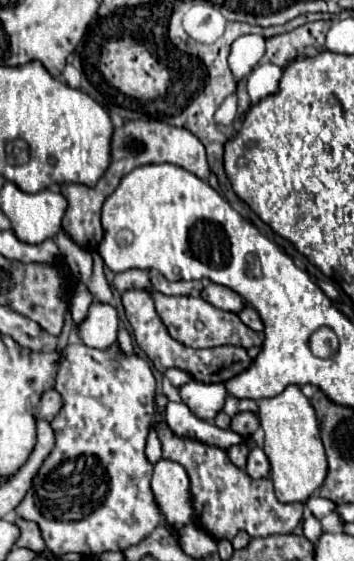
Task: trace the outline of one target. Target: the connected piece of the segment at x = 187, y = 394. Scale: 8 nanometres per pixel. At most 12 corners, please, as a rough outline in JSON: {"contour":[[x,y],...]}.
{"contour":[[189,381],[179,389],[183,403],[203,421],[223,409],[223,383]]}

